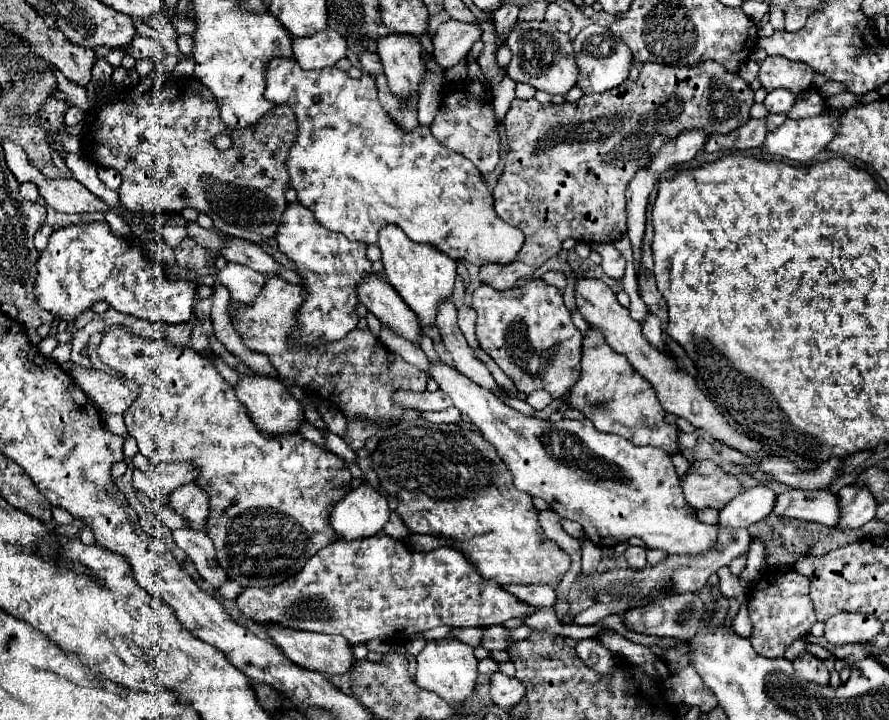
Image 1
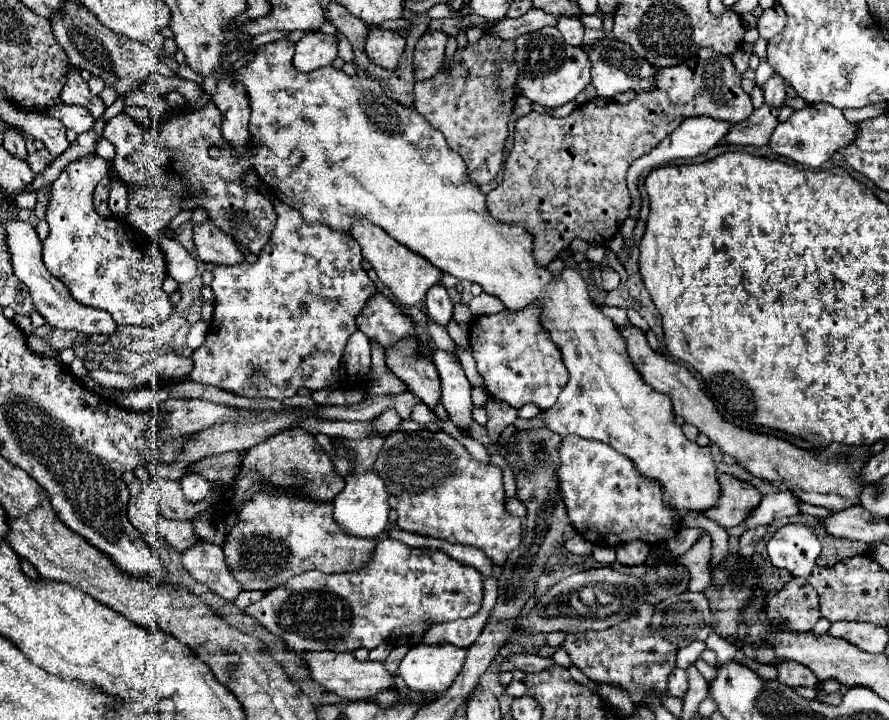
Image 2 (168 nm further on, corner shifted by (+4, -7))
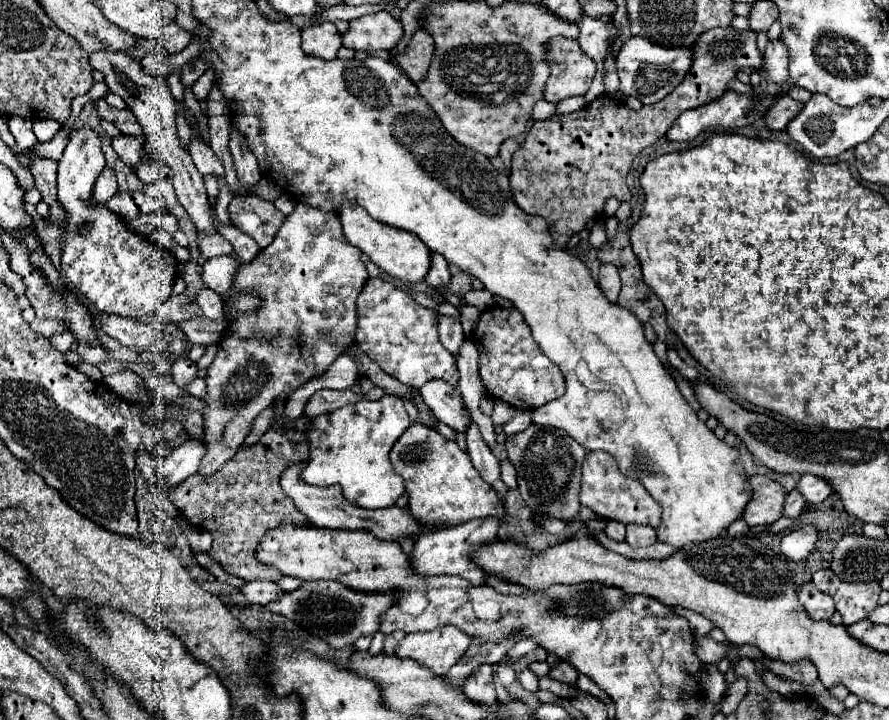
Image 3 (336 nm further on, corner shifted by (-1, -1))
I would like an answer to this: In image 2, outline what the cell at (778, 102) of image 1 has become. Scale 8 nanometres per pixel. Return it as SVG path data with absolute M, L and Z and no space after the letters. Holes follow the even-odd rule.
M772 74L764 82L762 92L764 92L764 100L766 100L768 106L782 108L784 106L784 98L786 98L786 80L782 80L780 74Z

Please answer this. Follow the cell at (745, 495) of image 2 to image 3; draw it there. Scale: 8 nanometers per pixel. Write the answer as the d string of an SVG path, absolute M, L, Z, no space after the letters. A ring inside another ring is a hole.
M751 476L749 484L753 488L751 502L745 506L741 520L751 528L757 524L773 524L781 518L781 508L785 502L783 488L767 476Z

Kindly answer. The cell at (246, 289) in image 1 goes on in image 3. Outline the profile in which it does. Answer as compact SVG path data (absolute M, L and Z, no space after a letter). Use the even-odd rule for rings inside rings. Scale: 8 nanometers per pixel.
M299 202L279 228L275 240L263 248L255 260L239 266L233 278L233 288L245 294L257 294L261 306L253 312L235 312L227 330L217 344L217 356L207 368L207 412L205 412L205 442L207 454L199 466L199 474L215 474L227 460L235 456L253 420L261 410L275 404L279 398L293 394L311 378L325 374L333 360L343 352L347 342L355 342L357 326L357 296L369 280L367 268L361 262L361 250L351 246L343 234L339 216L323 212Z

